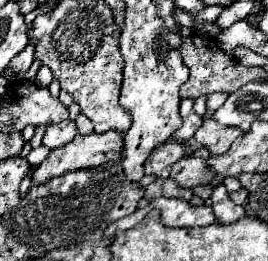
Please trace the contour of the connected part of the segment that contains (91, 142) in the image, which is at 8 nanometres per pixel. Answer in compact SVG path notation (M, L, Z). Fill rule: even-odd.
M109 130L103 134L87 134L87 136L75 136L73 142L51 150L49 158L39 164L39 168L33 172L35 182L47 182L49 178L73 172L73 170L85 170L85 168L103 168L109 164L115 164L121 160L121 148L123 148L123 134Z

